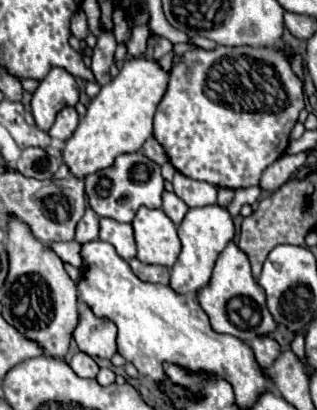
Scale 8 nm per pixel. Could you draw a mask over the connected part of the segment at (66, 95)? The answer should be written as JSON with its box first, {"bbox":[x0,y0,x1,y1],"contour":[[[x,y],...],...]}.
{"bbox":[32,67,80,131],"contour":[[[62,67],[50,69],[50,73],[38,83],[32,95],[32,115],[40,131],[48,131],[56,113],[66,105],[76,105],[80,97],[76,79]]]}

